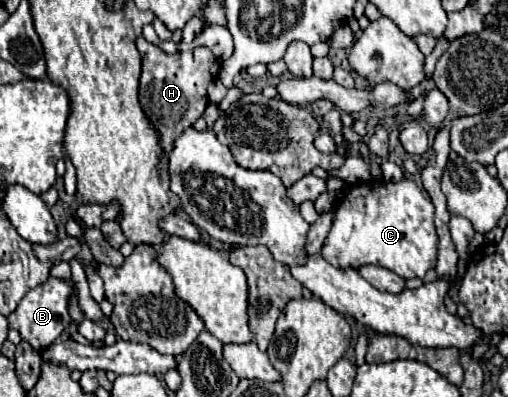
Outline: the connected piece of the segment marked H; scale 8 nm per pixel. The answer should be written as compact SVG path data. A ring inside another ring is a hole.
M139 36L135 44L143 58L143 68L139 78L139 102L143 112L159 132L159 142L163 152L169 154L173 150L175 138L183 134L187 126L193 126L197 118L201 118L207 106L207 86L219 74L219 60L205 46L195 48L193 51L180 52L175 56L163 52L159 46L149 44L143 36Z

